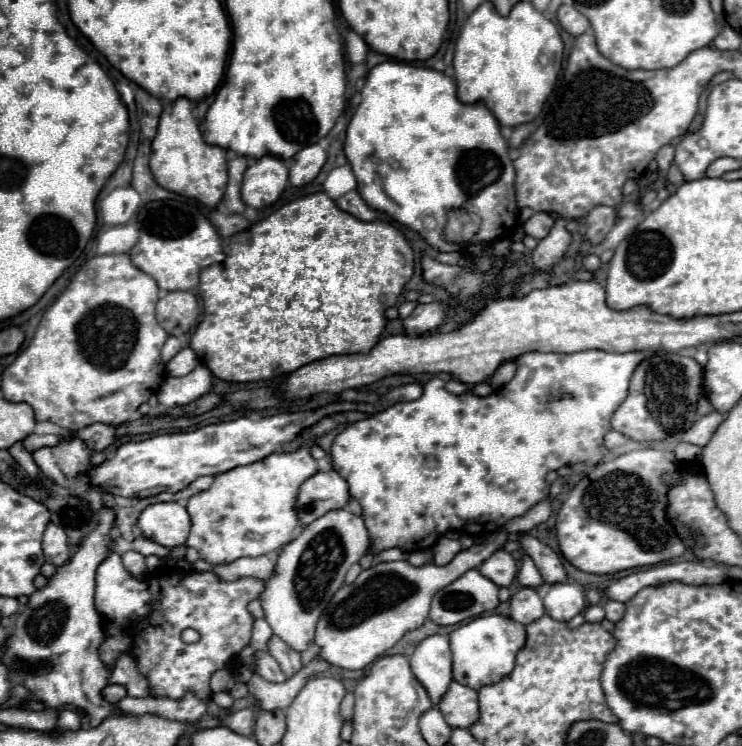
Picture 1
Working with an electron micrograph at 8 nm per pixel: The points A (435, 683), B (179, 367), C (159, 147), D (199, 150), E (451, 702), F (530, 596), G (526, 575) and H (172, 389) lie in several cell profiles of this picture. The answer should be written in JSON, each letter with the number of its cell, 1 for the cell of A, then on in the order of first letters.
{"A":1,"B":2,"C":3,"D":3,"E":4,"F":5,"G":6,"H":7}

